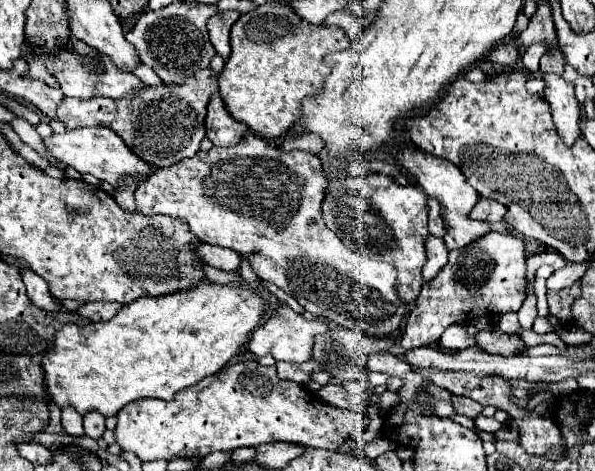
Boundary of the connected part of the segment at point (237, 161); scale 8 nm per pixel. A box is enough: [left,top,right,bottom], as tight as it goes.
[134,132,408,338]

